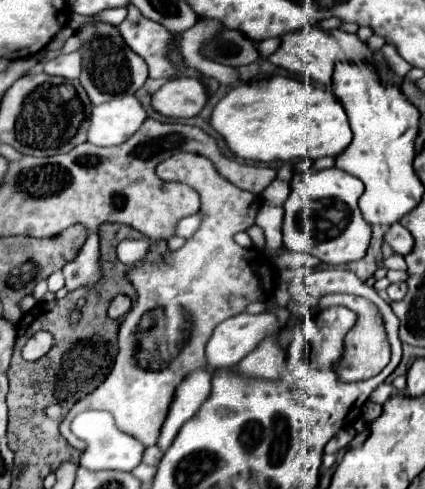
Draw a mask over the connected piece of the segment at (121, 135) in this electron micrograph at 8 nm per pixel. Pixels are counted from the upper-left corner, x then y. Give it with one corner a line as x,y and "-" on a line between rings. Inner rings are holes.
122,96
92,108
88,142
96,146
116,146
126,142
148,118
136,96

